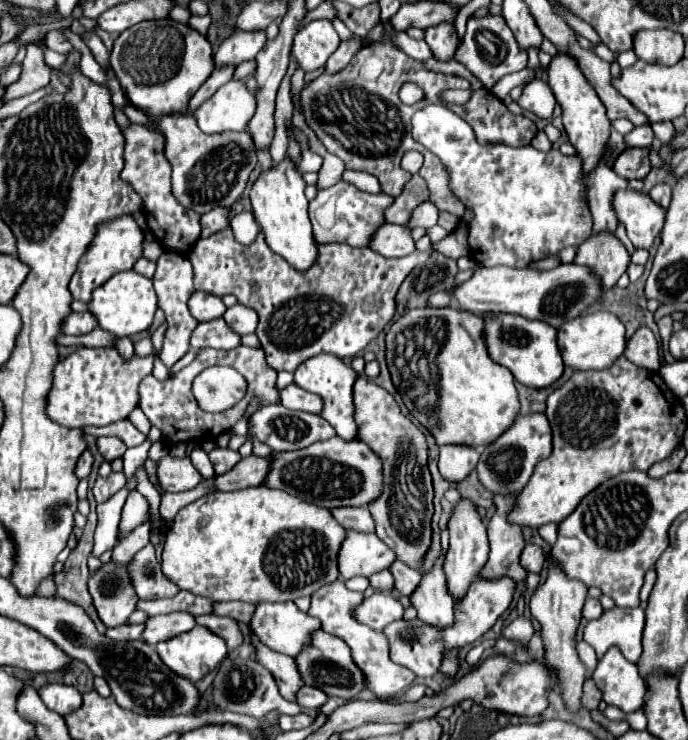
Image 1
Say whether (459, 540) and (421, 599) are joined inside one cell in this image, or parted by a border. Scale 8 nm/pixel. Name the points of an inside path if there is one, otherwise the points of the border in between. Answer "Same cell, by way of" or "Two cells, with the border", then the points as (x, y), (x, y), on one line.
Two cells, with the border (447, 528), (450, 530), (450, 547), (447, 549), (446, 558), (444, 558), (444, 572), (446, 575), (446, 584), (448, 587), (448, 592), (456, 602)

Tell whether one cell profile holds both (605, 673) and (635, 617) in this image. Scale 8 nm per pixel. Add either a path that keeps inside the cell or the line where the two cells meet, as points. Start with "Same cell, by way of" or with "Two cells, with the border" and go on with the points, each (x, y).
Two cells, with the border (598, 659), (604, 656), (610, 648), (616, 647), (620, 649), (626, 660), (637, 664)

